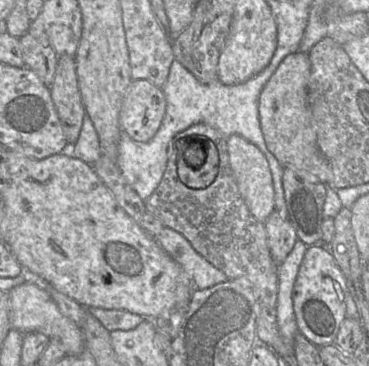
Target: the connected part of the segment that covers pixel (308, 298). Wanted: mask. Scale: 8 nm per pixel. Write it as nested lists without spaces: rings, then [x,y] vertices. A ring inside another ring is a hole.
[[[308,246],[293,287],[293,310],[299,332],[312,344],[321,347],[335,342],[342,321],[346,318],[346,298],[349,295],[346,278],[329,249]]]

